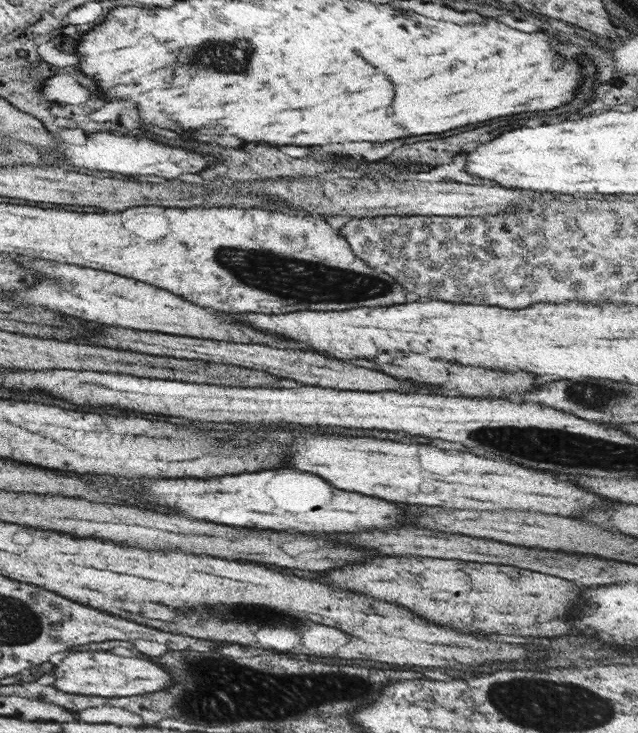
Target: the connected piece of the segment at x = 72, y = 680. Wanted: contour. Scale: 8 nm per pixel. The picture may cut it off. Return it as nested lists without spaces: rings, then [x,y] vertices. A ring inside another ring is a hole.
[[[75,651],[62,658],[52,668],[53,688],[69,694],[83,696],[103,696],[103,698],[121,698],[145,692],[157,692],[157,688],[165,688],[172,683],[172,676],[167,674],[158,664],[142,656],[121,657],[107,651]]]

